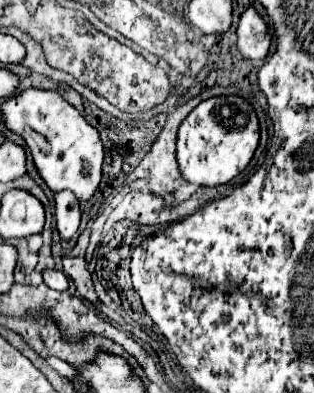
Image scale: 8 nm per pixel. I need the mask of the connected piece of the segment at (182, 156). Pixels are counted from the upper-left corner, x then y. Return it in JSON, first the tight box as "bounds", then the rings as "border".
{"bounds":[177,95,259,187],"border":[[[225,95],[201,101],[177,133],[177,163],[185,181],[199,187],[219,187],[237,177],[251,161],[259,143],[259,121],[243,97]]]}

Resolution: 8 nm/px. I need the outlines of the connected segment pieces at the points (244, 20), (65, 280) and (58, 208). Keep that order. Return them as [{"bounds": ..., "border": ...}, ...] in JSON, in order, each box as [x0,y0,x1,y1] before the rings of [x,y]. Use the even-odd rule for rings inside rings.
[{"bounds":[237,7,271,59],"border":[[[253,7],[245,9],[237,25],[237,51],[245,59],[265,59],[271,45],[271,37],[267,35],[269,31],[261,15]]]},{"bounds":[43,271,69,291],"border":[[[43,271],[43,281],[55,291],[65,291],[69,287],[69,277],[63,271]]]},{"bounds":[55,191,81,241],"border":[[[61,191],[55,195],[55,221],[61,239],[69,241],[77,233],[81,223],[81,211],[79,201],[71,191]]]}]

